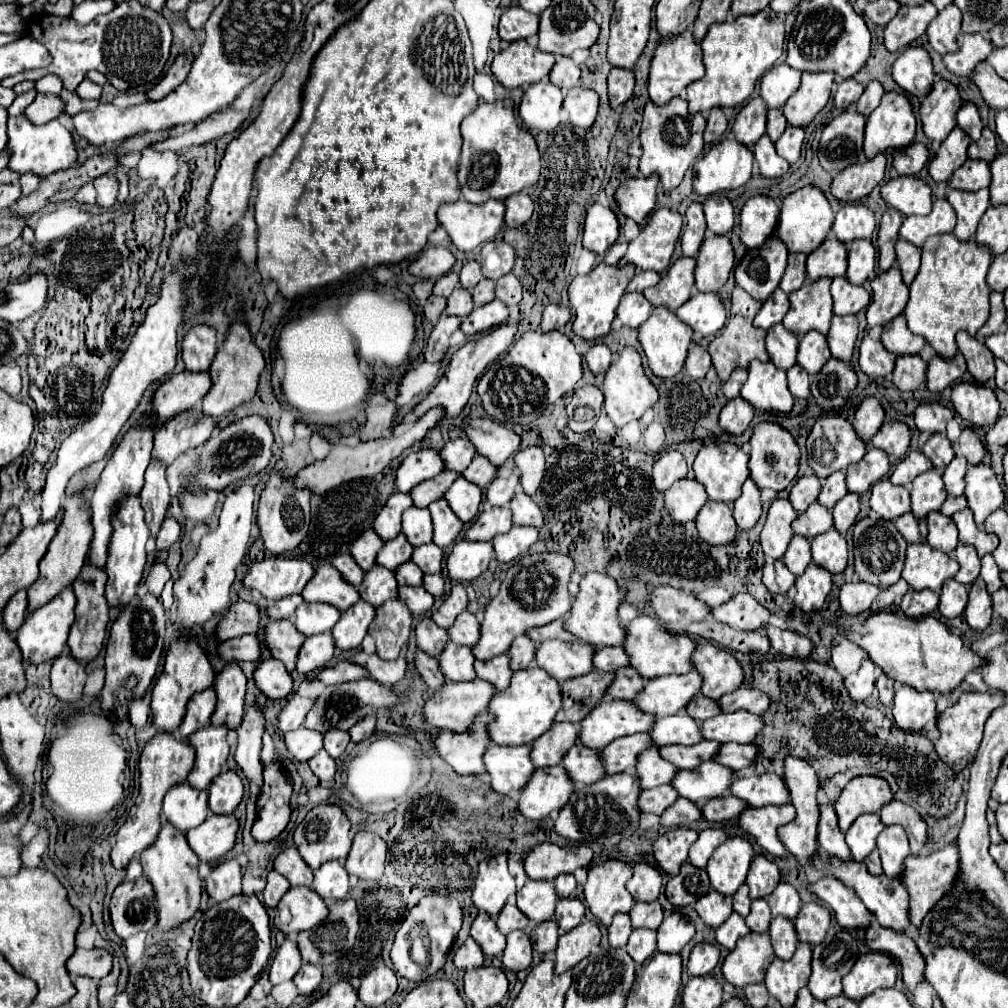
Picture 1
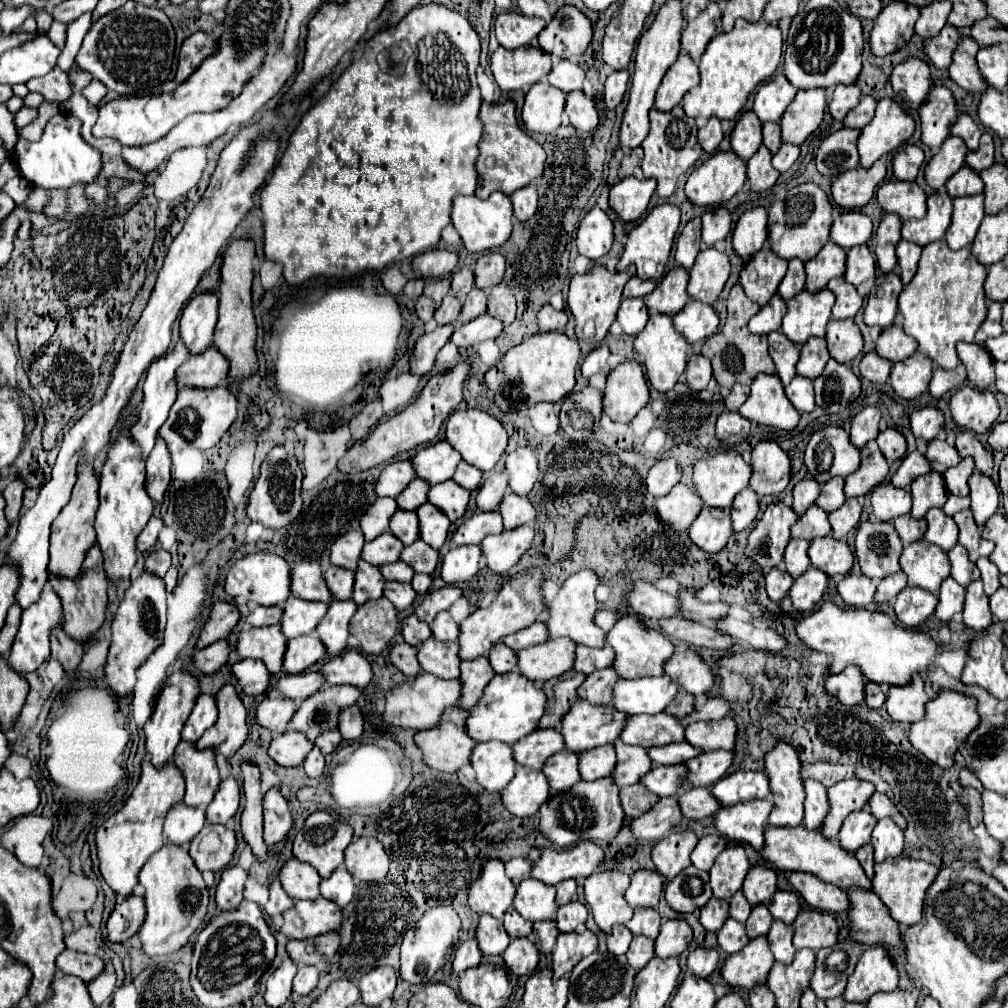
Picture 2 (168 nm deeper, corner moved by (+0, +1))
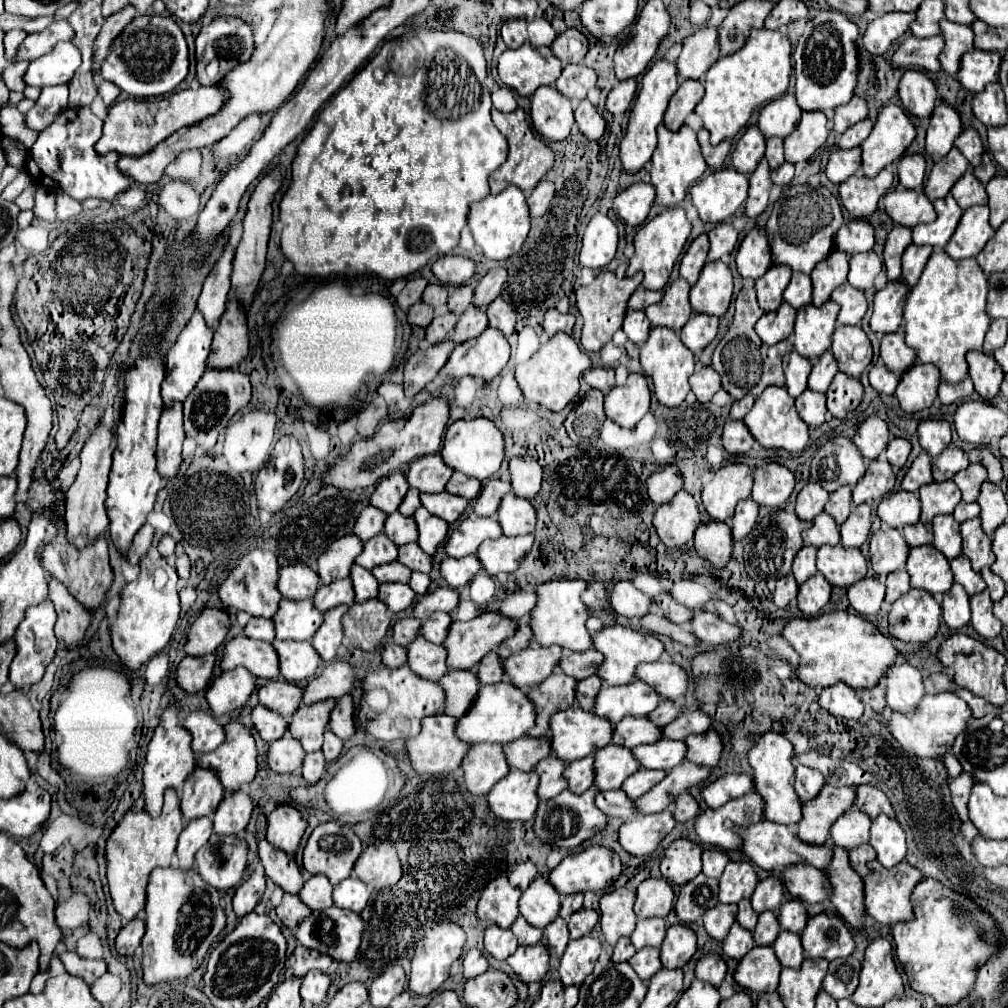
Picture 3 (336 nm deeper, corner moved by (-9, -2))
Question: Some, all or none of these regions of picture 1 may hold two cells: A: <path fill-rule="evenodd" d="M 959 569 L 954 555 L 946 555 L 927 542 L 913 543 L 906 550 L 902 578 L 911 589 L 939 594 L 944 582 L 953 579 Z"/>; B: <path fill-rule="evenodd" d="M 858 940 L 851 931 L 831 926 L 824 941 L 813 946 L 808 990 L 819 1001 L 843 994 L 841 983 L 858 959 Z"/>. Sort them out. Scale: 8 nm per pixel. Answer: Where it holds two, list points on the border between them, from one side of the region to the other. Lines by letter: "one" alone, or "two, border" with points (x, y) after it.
A: one
B: one

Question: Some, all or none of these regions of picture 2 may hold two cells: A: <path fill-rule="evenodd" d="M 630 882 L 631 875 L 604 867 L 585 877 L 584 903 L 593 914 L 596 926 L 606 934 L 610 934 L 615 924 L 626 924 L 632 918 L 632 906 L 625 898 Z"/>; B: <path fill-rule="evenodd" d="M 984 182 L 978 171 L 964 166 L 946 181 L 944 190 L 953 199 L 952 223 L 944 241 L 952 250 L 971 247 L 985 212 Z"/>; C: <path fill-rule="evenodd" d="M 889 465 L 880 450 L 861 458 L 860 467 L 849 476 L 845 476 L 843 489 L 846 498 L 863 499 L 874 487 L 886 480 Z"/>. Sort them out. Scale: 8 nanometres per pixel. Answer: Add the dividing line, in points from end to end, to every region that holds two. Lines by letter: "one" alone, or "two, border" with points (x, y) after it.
A: one
B: two, border (982, 193), (956, 196), (953, 199)
C: one

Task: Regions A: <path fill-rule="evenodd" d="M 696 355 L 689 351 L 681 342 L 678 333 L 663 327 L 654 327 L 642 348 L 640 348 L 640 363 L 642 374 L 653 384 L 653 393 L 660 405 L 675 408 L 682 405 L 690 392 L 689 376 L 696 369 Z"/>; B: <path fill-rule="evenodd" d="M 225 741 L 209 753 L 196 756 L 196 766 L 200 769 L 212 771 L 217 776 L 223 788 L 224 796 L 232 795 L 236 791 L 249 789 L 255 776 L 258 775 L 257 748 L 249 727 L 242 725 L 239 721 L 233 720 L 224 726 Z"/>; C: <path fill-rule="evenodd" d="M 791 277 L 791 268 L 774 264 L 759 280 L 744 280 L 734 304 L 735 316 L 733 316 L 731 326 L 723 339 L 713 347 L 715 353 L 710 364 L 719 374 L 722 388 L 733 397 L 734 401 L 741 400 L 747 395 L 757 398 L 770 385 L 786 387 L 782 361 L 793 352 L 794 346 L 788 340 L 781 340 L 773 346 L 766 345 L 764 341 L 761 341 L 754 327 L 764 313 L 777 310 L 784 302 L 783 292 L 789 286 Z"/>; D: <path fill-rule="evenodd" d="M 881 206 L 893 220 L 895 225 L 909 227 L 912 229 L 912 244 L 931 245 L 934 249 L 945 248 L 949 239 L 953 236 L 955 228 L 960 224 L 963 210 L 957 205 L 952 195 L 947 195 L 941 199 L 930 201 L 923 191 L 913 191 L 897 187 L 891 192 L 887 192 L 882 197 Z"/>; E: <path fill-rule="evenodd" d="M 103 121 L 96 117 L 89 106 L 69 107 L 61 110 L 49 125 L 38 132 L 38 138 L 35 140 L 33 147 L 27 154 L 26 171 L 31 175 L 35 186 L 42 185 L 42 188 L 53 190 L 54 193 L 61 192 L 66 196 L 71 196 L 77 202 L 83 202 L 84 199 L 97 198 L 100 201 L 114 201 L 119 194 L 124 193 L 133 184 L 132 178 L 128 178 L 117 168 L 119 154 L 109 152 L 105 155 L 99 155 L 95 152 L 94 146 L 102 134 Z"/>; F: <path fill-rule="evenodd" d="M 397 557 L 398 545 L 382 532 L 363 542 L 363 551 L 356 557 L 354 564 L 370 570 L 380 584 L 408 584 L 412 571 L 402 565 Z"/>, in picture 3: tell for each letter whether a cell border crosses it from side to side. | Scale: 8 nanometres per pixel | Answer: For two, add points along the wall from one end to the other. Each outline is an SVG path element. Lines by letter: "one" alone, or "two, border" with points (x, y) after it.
A: one
B: one
C: two, border (755, 281), (753, 285), (756, 299), (765, 312)
D: two, border (932, 202), (935, 217), (926, 223), (917, 224), (912, 229)
E: one
F: two, border (396, 560), (384, 562), (369, 569)

